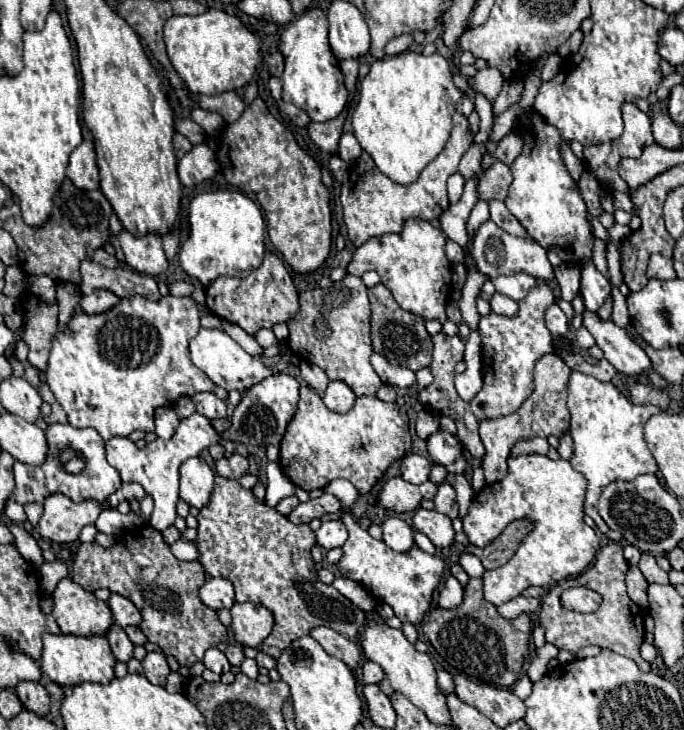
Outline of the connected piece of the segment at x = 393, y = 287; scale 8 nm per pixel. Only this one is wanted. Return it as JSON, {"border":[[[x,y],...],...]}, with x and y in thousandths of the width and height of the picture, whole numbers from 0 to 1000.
{"border":[[[596,301],[585,321],[561,321],[556,326],[541,326],[535,334],[520,340],[515,359],[509,362],[509,375],[526,378],[538,370],[550,370],[558,378],[558,389],[573,400],[576,411],[596,427],[614,430],[629,438],[637,436],[652,441],[652,414],[658,403],[658,378],[661,364],[649,348],[652,321],[623,304],[623,301]]]}

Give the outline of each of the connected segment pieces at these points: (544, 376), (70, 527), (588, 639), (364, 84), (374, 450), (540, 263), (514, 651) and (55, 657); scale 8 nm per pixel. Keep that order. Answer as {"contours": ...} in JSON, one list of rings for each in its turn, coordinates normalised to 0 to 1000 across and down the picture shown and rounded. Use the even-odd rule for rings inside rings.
{"contours":[[[[816,485],[792,488],[784,496],[784,504],[781,504],[781,537],[766,548],[766,553],[743,570],[702,578],[702,600],[705,600],[705,608],[711,614],[711,622],[708,622],[708,630],[705,630],[711,663],[731,660],[731,655],[737,655],[737,649],[743,649],[740,633],[743,633],[749,611],[757,603],[772,603],[772,600],[781,600],[781,597],[822,600],[830,592],[833,567],[830,567],[830,559],[827,559],[827,542],[830,542],[827,526],[830,526],[833,510],[836,507],[827,501],[827,496]]],[[[193,663],[193,668],[196,668],[193,677],[184,677],[184,671],[181,671],[181,666],[178,666],[173,674],[161,677],[152,688],[123,685],[123,688],[117,688],[117,690],[105,688],[102,682],[96,682],[96,679],[91,679],[91,677],[76,677],[76,679],[70,679],[70,682],[64,685],[64,704],[61,704],[53,726],[56,726],[56,732],[58,732],[64,740],[73,740],[73,742],[82,742],[82,745],[105,745],[105,742],[114,740],[117,726],[120,726],[126,718],[137,718],[140,710],[143,710],[143,704],[146,704],[152,696],[170,696],[170,693],[175,690],[175,677],[178,677],[181,685],[190,685],[190,682],[205,685],[205,682],[213,677],[208,666]]],[[[889,742],[868,764],[868,770],[845,789],[830,792],[816,797],[801,816],[792,825],[792,836],[789,836],[789,855],[798,860],[798,879],[810,882],[819,890],[830,890],[830,893],[845,893],[863,882],[877,885],[877,888],[889,888],[898,890],[909,899],[918,899],[924,904],[930,904],[930,910],[947,921],[950,910],[942,907],[933,896],[936,882],[942,879],[942,858],[939,858],[939,836],[936,830],[930,830],[921,816],[915,814],[915,792],[918,784],[918,770],[909,762],[909,748],[904,742]],[[839,803],[854,803],[863,805],[868,811],[874,811],[880,816],[877,833],[865,841],[851,841],[842,836],[830,836],[819,827],[819,816],[825,808],[839,805]]],[[[596,68],[556,79],[526,112],[526,137],[515,159],[518,186],[561,241],[579,252],[599,252],[646,208],[661,156],[678,132],[684,126],[664,118],[658,88],[643,74],[620,77]]],[[[442,523],[433,567],[409,608],[409,638],[433,666],[450,674],[474,668],[488,655],[506,655],[523,674],[535,677],[573,633],[599,619],[602,597],[596,589],[596,570],[579,551],[526,542],[509,564],[485,564],[474,556],[474,548]]],[[[719,301],[708,304],[699,312],[690,337],[693,337],[690,340],[690,351],[696,356],[696,364],[713,381],[722,381],[722,378],[731,378],[731,375],[754,375],[754,373],[772,373],[772,375],[795,384],[795,386],[801,386],[801,384],[810,381],[807,362],[801,359],[798,342],[789,334],[775,332],[769,326],[746,323],[743,318],[737,318],[734,312],[728,312]]],[[[687,792],[678,805],[678,825],[661,836],[635,833],[617,858],[617,866],[637,888],[637,893],[673,923],[702,937],[743,942],[757,932],[763,918],[778,852],[769,841],[749,852],[728,844],[725,833],[716,830],[705,816],[705,792]]],[[[64,868],[64,890],[58,901],[61,921],[88,940],[111,940],[120,934],[158,937],[167,929],[170,901],[155,871],[108,871],[108,868]]]]}

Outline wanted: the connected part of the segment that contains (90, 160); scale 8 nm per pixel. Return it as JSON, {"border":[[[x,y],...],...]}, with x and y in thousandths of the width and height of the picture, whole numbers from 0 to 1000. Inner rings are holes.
{"border":[[[123,192],[105,211],[96,241],[108,249],[111,258],[120,260],[140,260],[146,252],[143,244],[143,225],[140,225],[140,205],[137,195]]]}

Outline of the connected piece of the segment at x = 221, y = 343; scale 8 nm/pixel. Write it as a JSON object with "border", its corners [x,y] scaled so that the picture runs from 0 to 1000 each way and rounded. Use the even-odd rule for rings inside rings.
{"border":[[[292,449],[292,455],[287,458],[287,463],[278,466],[278,490],[281,496],[322,532],[327,532],[330,537],[336,534],[348,534],[348,537],[360,537],[363,532],[374,529],[377,523],[383,523],[386,518],[398,515],[398,504],[392,504],[383,493],[368,490],[351,471],[345,471],[330,455],[325,452],[304,452],[304,449]]]}

